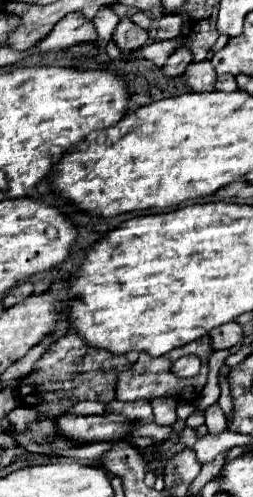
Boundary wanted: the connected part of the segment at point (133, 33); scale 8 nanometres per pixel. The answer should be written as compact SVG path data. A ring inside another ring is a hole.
M126 16L126 18L122 18L122 20L118 22L112 38L114 38L114 42L116 42L122 50L130 52L130 50L136 50L136 48L140 48L140 46L144 46L144 44L148 42L148 30L136 26L136 24Z

